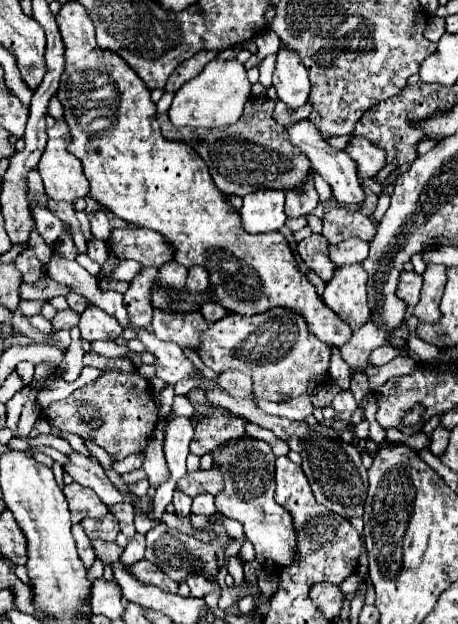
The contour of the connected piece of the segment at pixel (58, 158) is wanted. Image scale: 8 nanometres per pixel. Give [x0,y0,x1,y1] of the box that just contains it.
[39,120,89,204]

